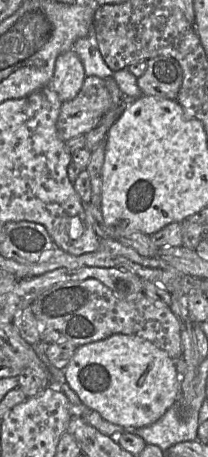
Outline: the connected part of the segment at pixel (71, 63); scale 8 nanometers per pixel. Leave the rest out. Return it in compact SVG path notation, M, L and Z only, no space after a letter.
M70 49L57 57L49 85L60 100L65 102L77 96L85 78L84 66L79 56Z

